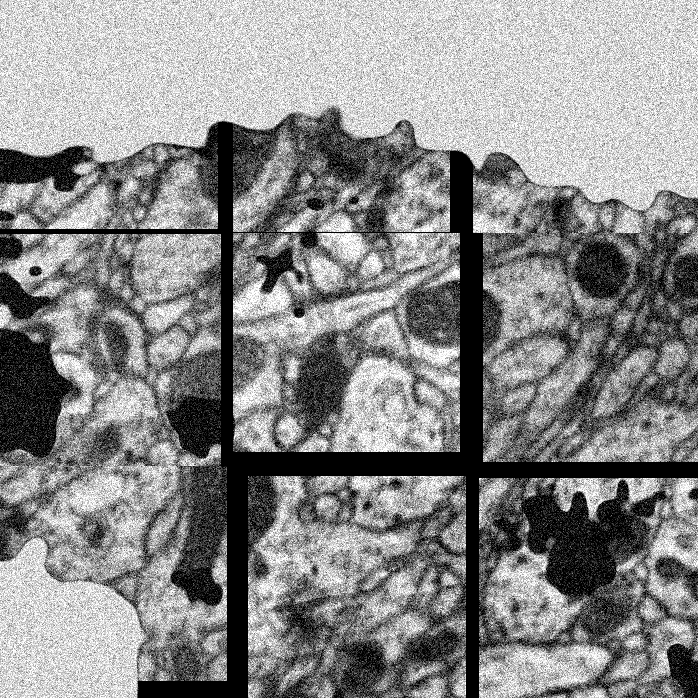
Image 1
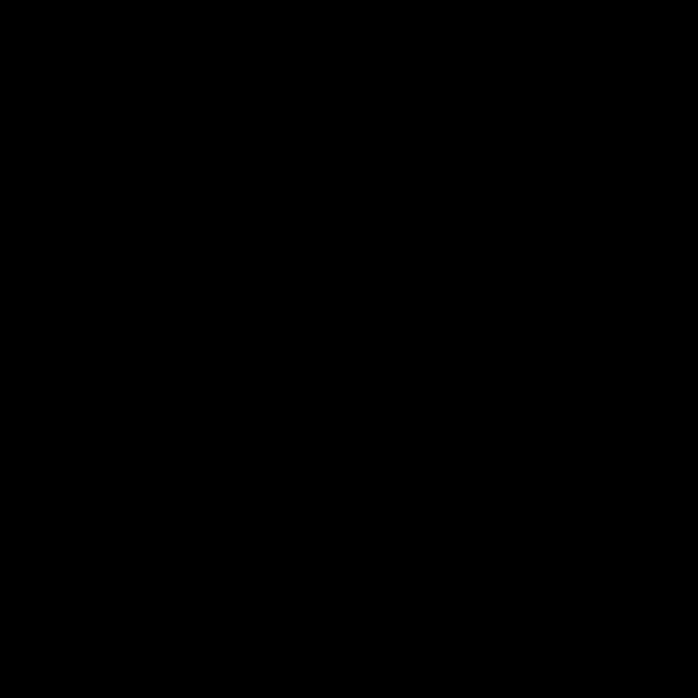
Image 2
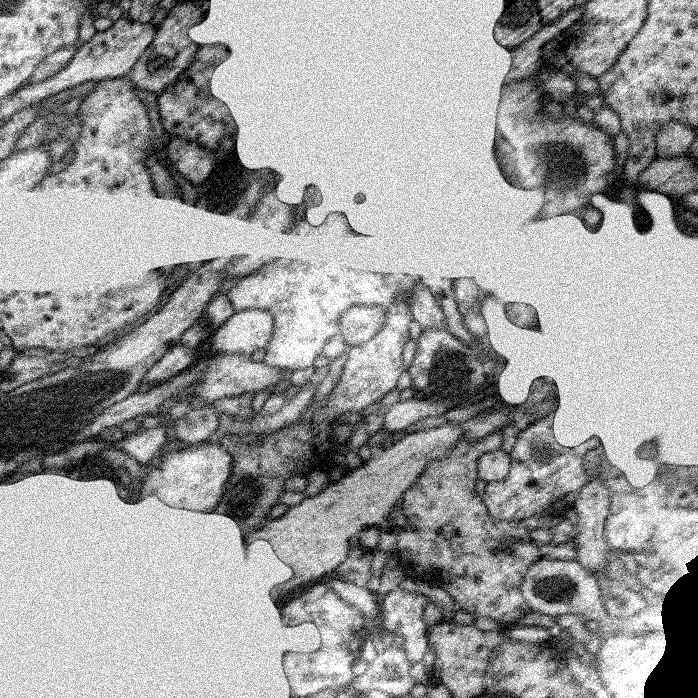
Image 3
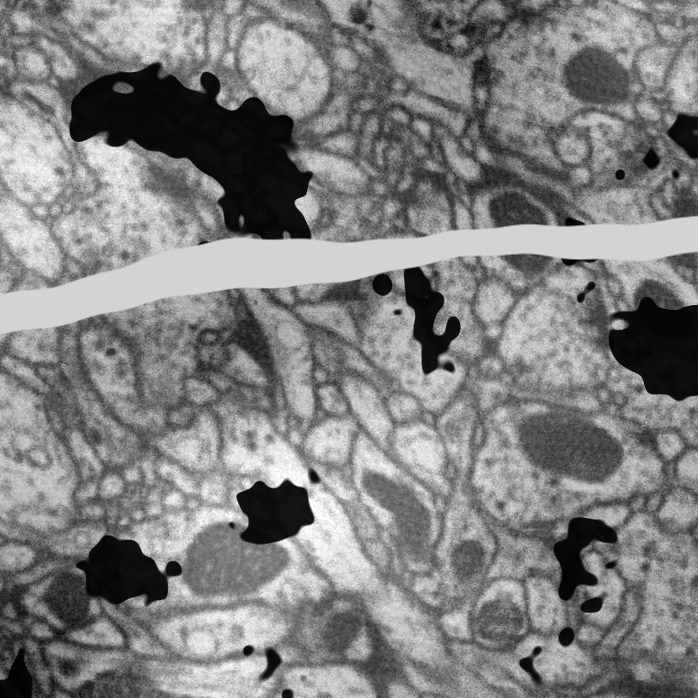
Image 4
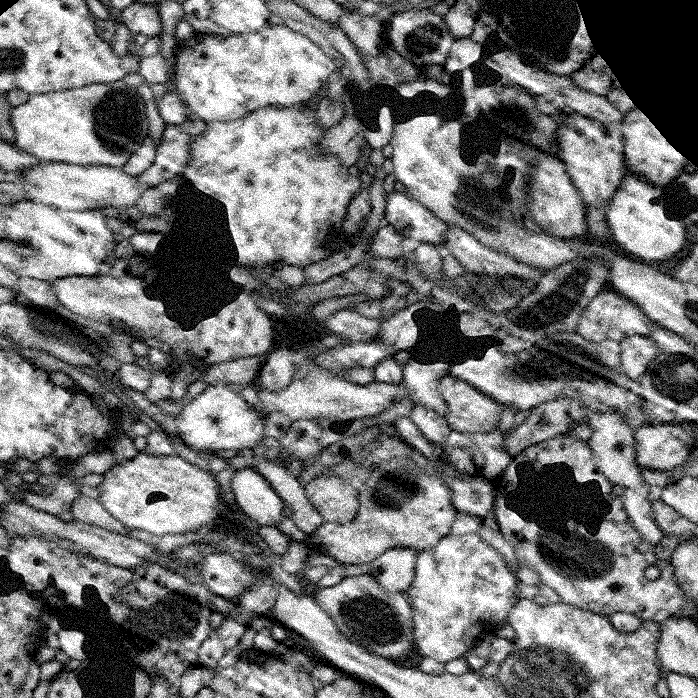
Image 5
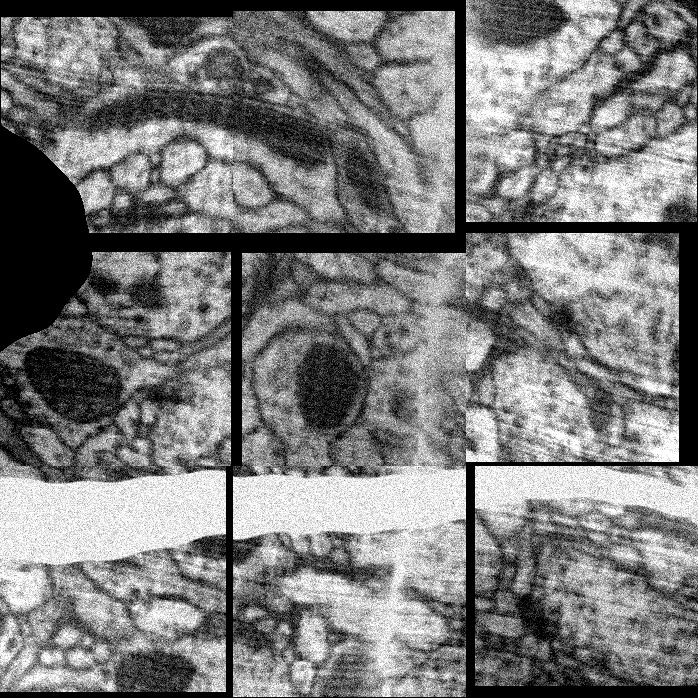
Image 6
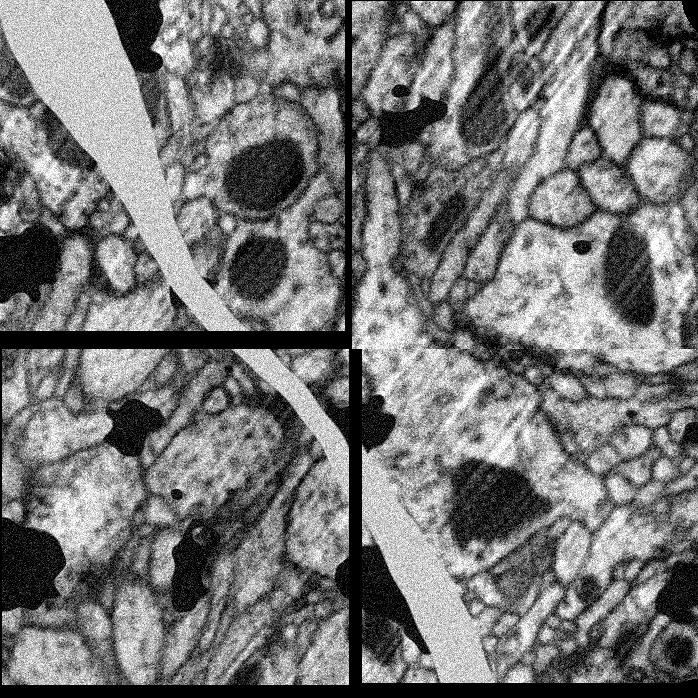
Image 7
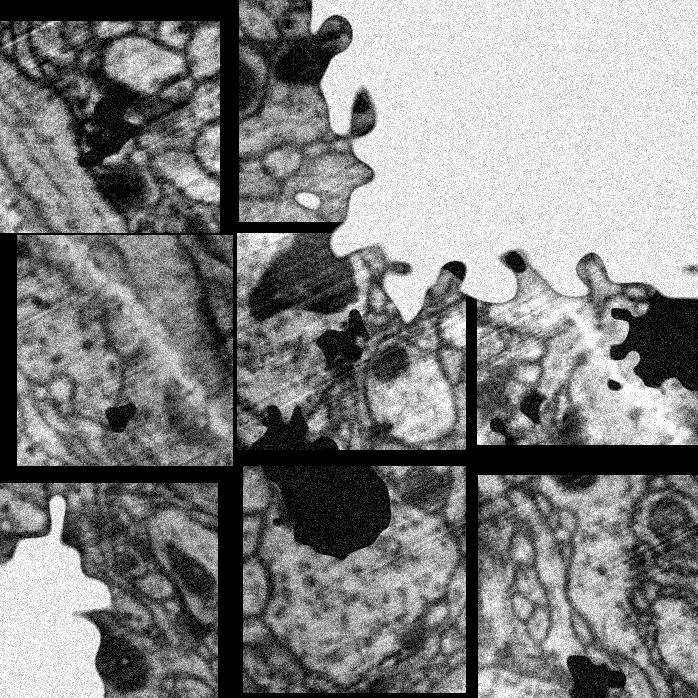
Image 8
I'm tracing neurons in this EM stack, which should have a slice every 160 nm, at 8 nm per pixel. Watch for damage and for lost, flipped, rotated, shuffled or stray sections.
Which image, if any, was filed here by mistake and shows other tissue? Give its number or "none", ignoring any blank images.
none

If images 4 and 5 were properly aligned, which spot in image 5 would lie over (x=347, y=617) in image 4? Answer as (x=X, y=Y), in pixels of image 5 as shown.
(x=583, y=262)

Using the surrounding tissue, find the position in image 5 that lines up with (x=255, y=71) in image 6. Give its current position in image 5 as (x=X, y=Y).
(x=654, y=351)

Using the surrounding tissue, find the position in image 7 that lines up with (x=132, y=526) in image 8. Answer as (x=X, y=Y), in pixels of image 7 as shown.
(x=250, y=656)

